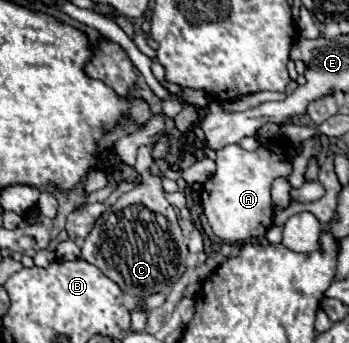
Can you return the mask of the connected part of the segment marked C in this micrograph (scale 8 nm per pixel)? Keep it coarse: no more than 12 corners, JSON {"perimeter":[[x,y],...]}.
{"perimeter":[[140,146],[142,184],[100,216],[82,258],[132,298],[178,282],[188,248]]}

